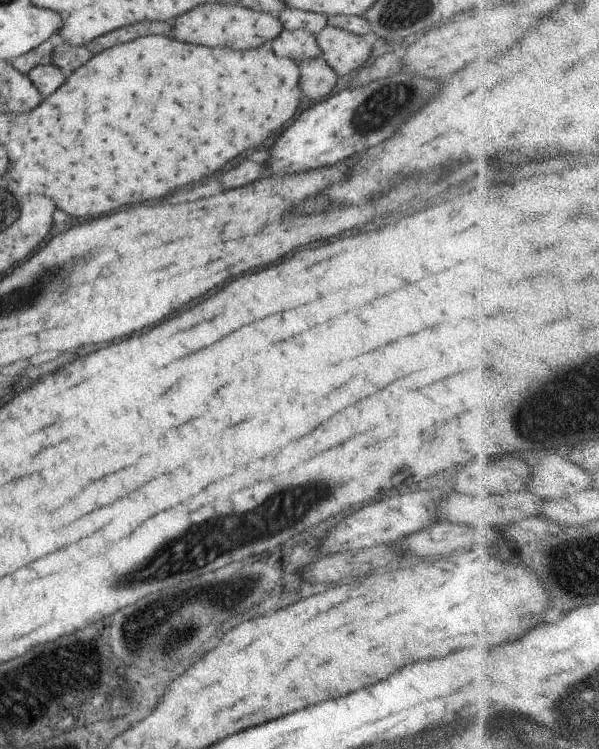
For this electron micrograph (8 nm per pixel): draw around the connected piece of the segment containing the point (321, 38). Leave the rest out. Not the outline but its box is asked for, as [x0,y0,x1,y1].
[316,24,371,77]

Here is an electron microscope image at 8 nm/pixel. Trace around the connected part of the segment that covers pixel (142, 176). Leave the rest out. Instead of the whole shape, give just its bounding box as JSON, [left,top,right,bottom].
[7,36,298,218]

